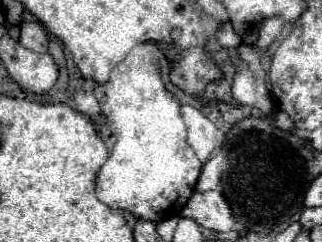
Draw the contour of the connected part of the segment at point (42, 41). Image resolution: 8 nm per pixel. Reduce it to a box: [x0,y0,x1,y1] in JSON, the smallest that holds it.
[19,21,47,53]

